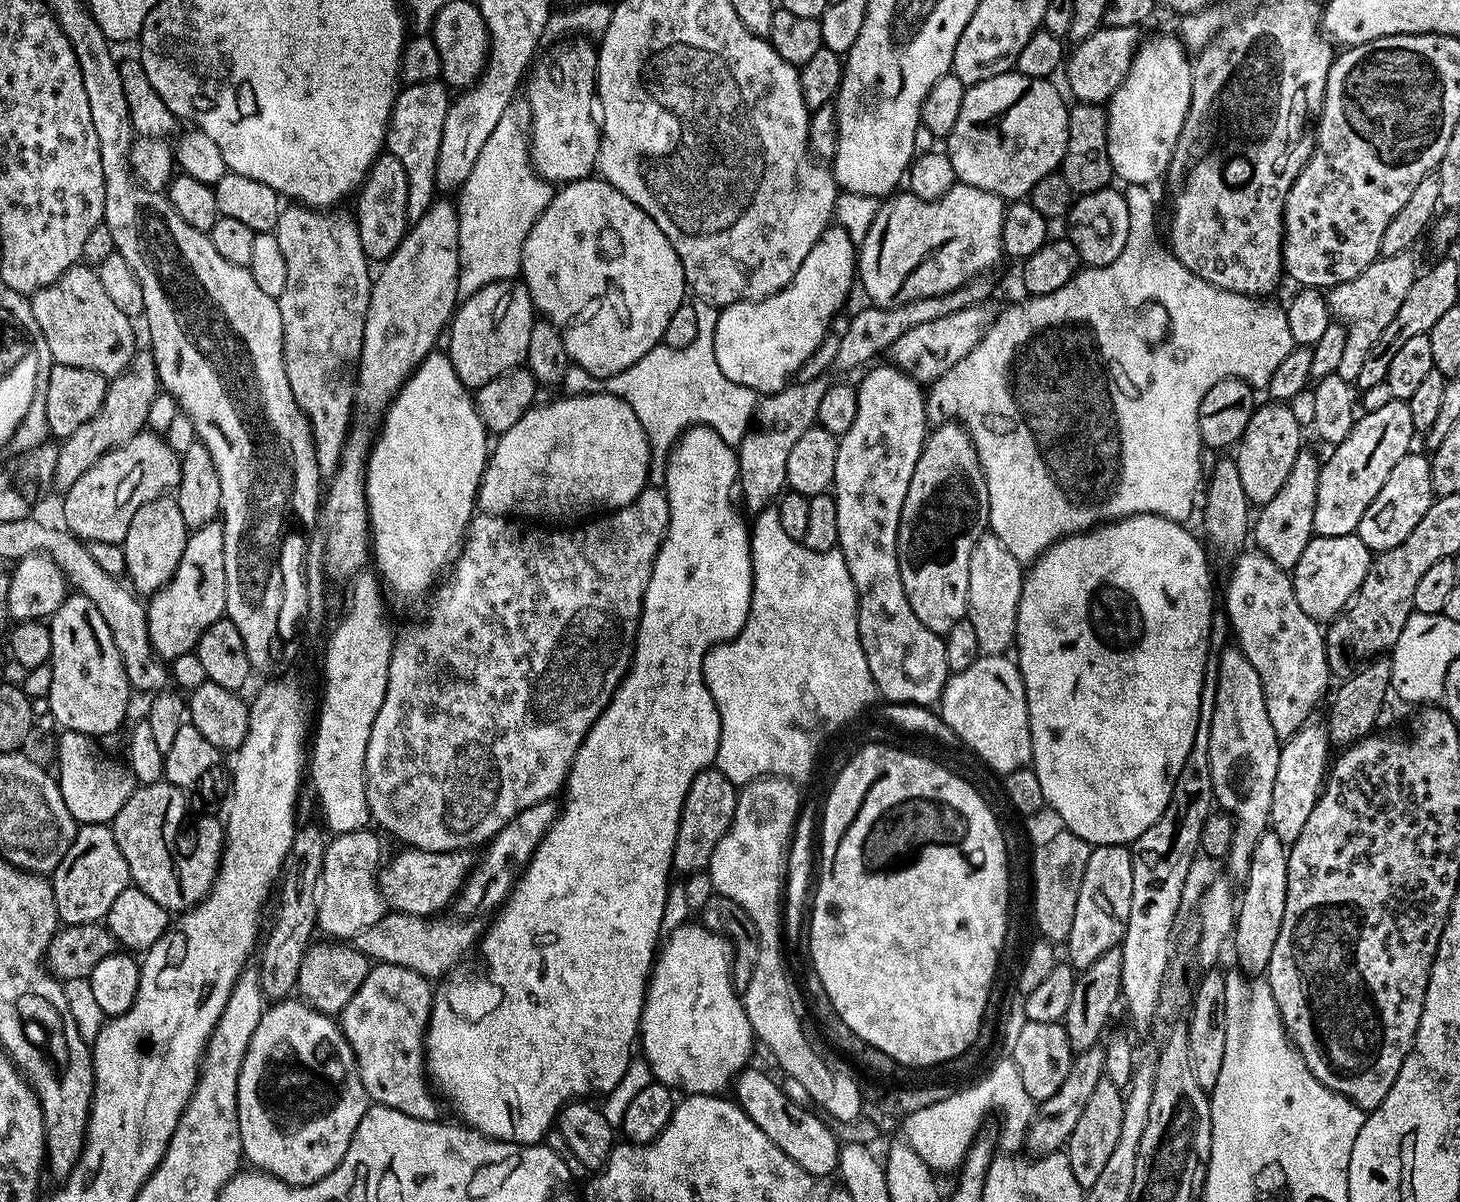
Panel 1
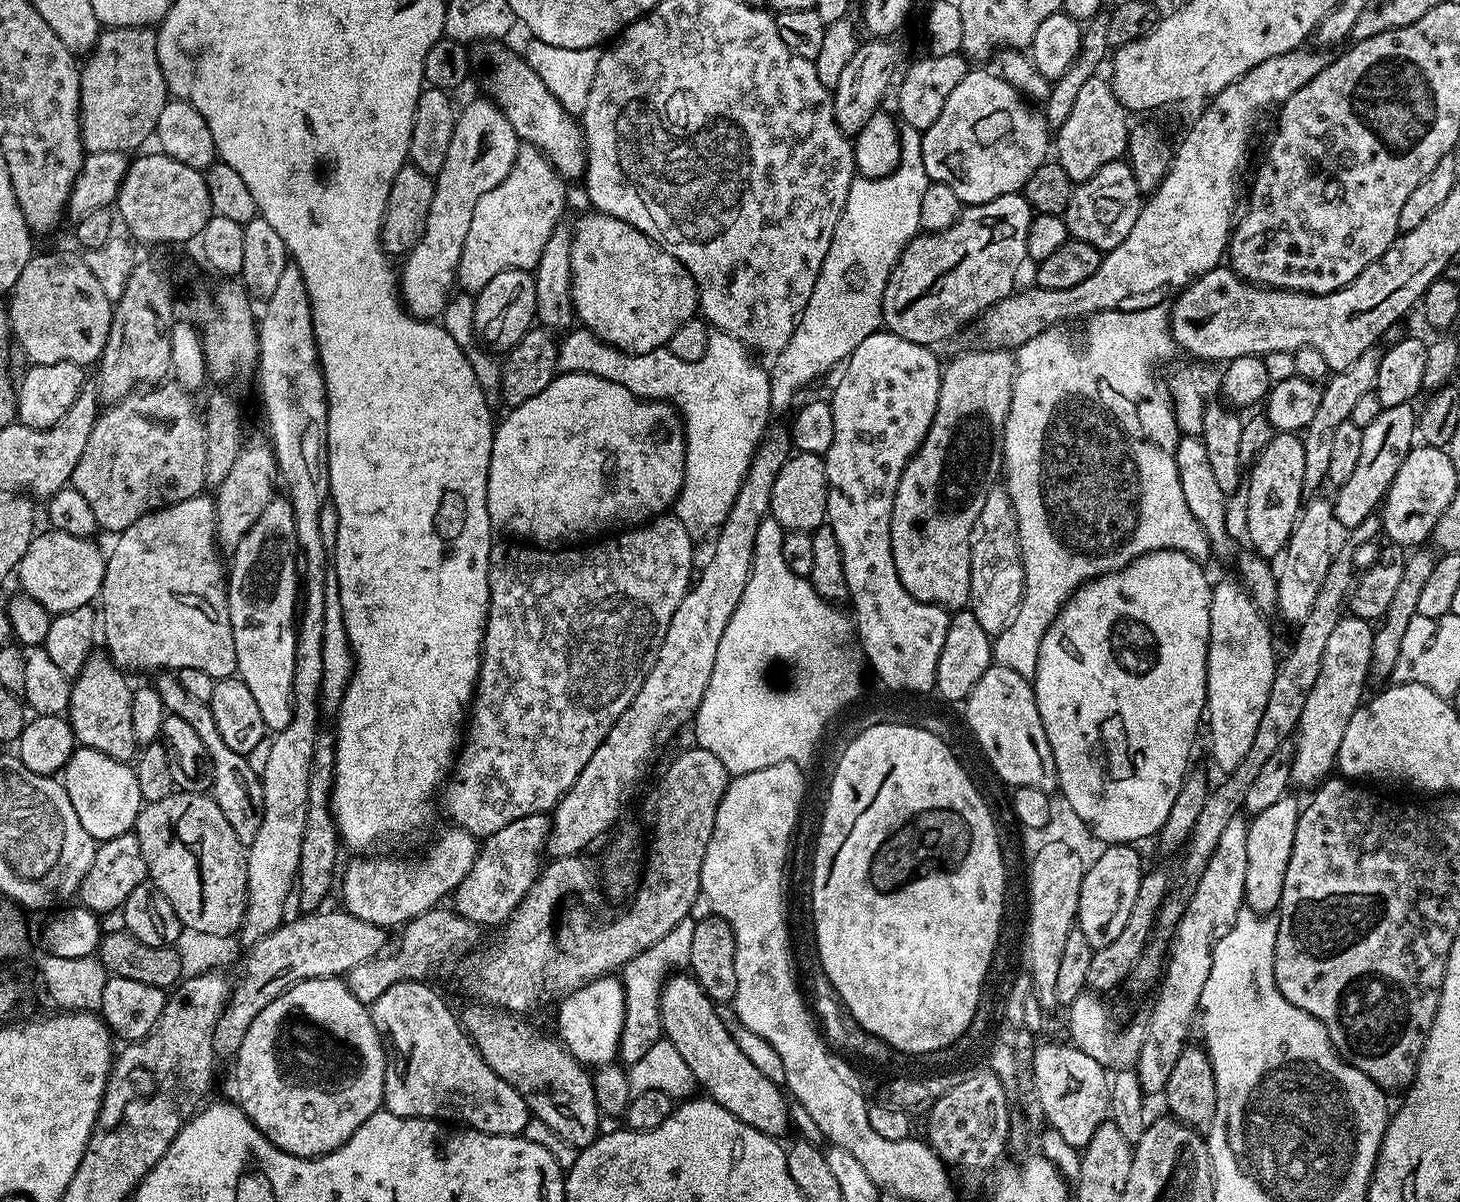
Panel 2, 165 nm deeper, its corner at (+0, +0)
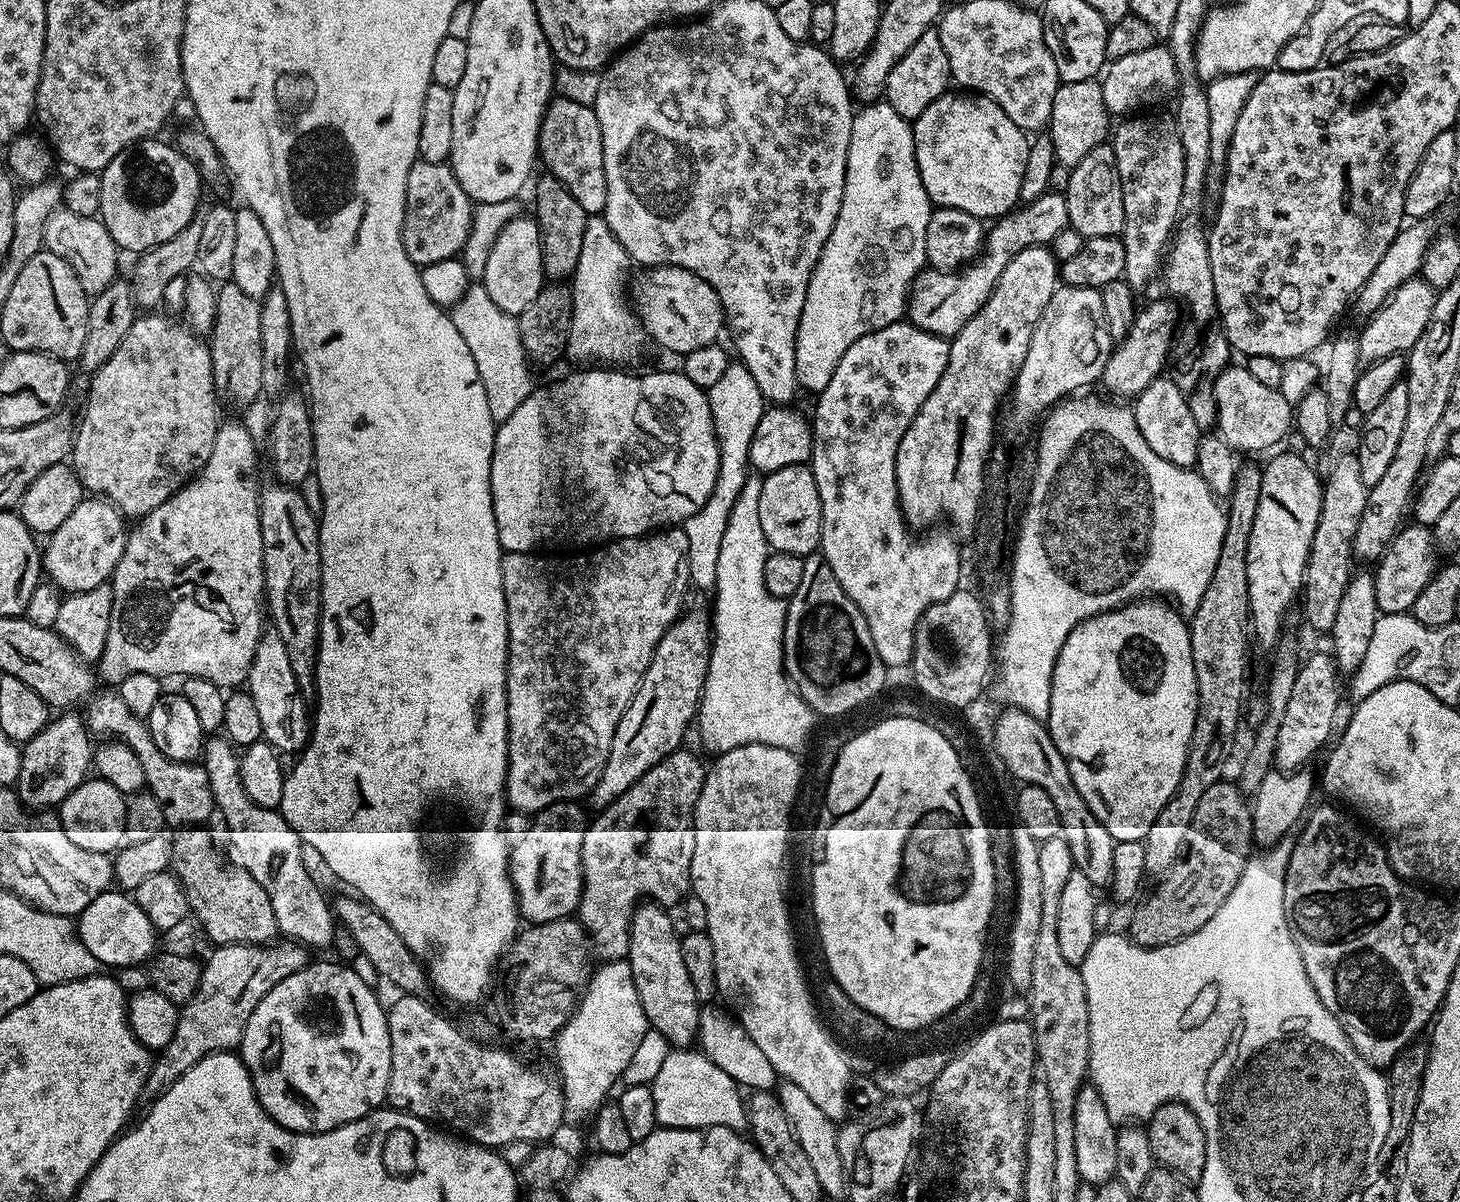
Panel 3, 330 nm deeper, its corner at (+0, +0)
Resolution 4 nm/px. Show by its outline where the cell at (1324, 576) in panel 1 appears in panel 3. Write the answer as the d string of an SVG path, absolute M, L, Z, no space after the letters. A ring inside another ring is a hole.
M1412 522L1401 527L1374 568L1374 598L1383 615L1411 613L1414 602L1418 602L1418 594L1426 590L1438 571L1436 556L1438 549L1432 543L1431 531L1425 525Z

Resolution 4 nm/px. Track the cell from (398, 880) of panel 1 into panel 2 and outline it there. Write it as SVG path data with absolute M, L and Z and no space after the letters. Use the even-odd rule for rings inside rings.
M535 812L526 818L518 818L514 822L510 822L505 828L495 832L493 836L487 837L481 843L474 866L468 871L466 878L462 878L462 882L457 886L454 893L454 901L456 900L454 910L459 916L477 926L485 926L484 924L503 925L504 921L512 916L512 911L520 905L522 898L526 898L530 886L534 886L542 867L540 852L542 856L548 843L548 833L551 831L551 819L543 812Z

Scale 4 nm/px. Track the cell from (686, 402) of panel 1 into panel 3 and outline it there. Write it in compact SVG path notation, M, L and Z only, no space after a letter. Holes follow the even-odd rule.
M739 362L729 363L726 374L722 374L722 378L718 378L718 382L714 382L714 386L706 391L710 414L713 416L713 429L720 445L717 481L714 482L713 492L706 499L705 505L697 513L690 514L682 527L686 534L686 558L691 587L712 590L715 589L718 578L718 554L722 551L726 522L730 522L730 510L734 510L734 502L738 494L742 494L742 486L750 475L750 442L754 438L754 430L758 430L766 401L750 370L746 370L746 366Z

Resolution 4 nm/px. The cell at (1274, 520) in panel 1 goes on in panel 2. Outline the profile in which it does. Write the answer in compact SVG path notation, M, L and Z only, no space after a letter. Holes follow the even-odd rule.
M1379 347L1366 350L1366 354L1362 354L1362 358L1357 358L1351 366L1346 366L1346 370L1332 372L1328 379L1323 381L1318 410L1315 411L1314 418L1311 419L1308 427L1302 432L1306 458L1306 470L1304 471L1305 493L1315 493L1319 489L1316 487L1327 481L1330 454L1333 452L1334 434L1337 433L1338 426L1350 421L1351 411L1357 405L1358 398L1362 394L1366 394L1367 391L1375 389L1381 355L1382 352Z

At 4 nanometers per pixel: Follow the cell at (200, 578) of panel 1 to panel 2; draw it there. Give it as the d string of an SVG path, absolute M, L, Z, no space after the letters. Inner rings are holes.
M267 439L252 440L241 447L234 467L226 479L214 490L214 503L216 506L216 530L218 544L225 553L236 551L238 542L246 538L250 526L258 522L258 514L262 514L264 507L274 498L272 492L278 488L278 473L276 470L276 453Z

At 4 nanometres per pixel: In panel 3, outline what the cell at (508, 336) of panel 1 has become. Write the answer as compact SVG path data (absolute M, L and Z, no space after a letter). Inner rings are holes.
M521 214L511 220L498 238L494 238L494 246L490 246L490 256L486 258L486 270L482 277L486 294L490 294L498 310L517 318L524 313L526 306L530 306L530 302L534 302L534 298L538 298L546 283L540 227L535 219L528 217L527 220L526 216Z

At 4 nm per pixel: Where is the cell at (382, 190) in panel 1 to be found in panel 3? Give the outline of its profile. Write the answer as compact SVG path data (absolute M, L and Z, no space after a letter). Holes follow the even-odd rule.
M419 158L406 174L406 206L402 230L402 246L417 266L459 257L470 234L474 201L462 190L451 163L426 162Z

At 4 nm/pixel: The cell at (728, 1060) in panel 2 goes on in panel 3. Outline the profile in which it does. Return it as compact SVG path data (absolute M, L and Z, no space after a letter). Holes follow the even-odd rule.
M651 902L637 907L630 926L630 942L626 959L630 970L633 971L633 986L638 992L642 1009L646 1012L646 1018L651 1024L651 1031L665 1036L673 1049L688 1048L691 1045L690 1042L693 1043L697 1039L701 1005L696 999L694 982L690 982L690 973L686 971L684 959L682 959L680 935L675 932L675 926L672 924L673 917L664 912L667 911L661 905Z

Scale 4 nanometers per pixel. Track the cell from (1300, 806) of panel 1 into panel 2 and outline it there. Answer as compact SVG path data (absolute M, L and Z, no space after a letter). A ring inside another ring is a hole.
M1351 614L1341 615L1338 626L1326 641L1326 654L1322 654L1322 662L1318 670L1318 679L1314 682L1314 690L1310 690L1310 698L1306 698L1306 706L1302 706L1300 725L1294 733L1296 753L1292 767L1292 784L1295 787L1312 790L1317 787L1333 771L1336 762L1336 751L1342 746L1342 734L1346 734L1346 726L1350 726L1350 718L1360 709L1364 696L1364 682L1372 672L1372 651L1374 650L1374 628L1371 623Z

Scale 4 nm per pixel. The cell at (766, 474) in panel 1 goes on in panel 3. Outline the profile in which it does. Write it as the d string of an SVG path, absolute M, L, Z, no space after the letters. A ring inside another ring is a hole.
M707 611L687 612L662 634L650 658L650 666L646 666L646 674L642 674L642 682L614 730L608 760L590 793L596 810L609 808L630 790L630 786L634 786L634 782L638 782L638 778L642 778L642 774L646 774L646 770L677 751L683 745L680 743L688 732L688 724L690 728L695 721L700 696L704 692L714 633Z

